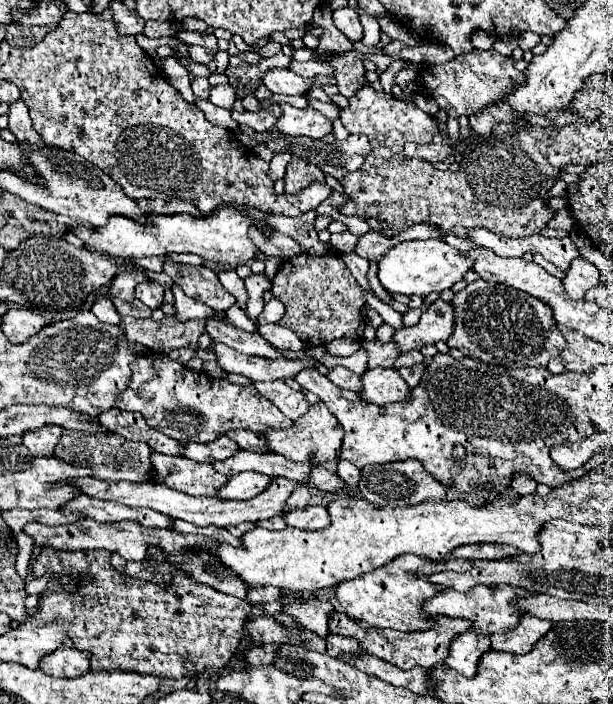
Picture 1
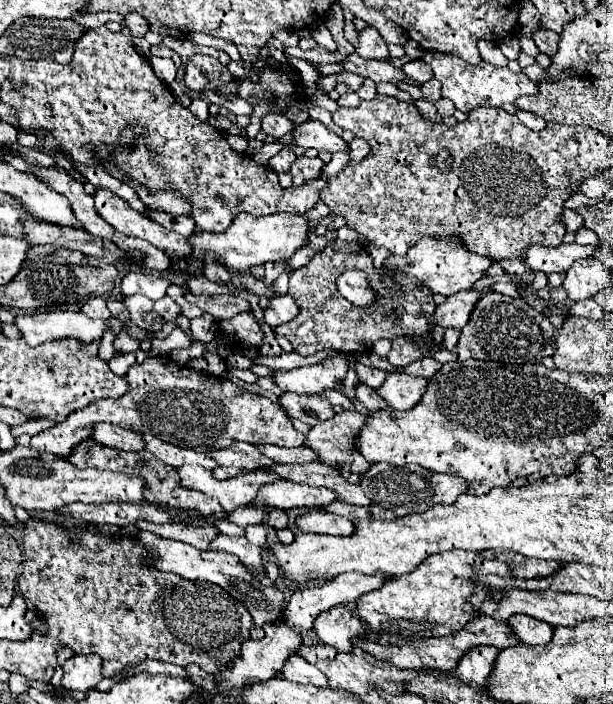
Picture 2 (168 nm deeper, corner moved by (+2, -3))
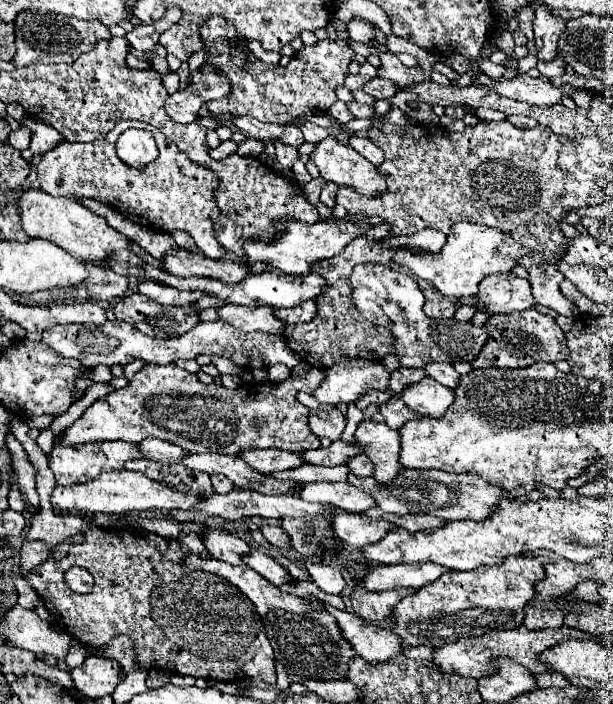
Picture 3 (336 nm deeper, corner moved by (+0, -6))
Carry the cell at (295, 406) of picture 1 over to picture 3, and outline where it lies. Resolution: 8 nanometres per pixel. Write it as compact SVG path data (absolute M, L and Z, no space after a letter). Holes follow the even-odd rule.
M313 410L311 418L309 418L311 432L315 432L317 436L325 436L333 442L341 438L341 434L345 430L345 424L347 424L347 418L339 410L333 410L333 412Z

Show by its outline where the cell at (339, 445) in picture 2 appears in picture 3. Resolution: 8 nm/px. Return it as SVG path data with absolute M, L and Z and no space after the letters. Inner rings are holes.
M363 420L355 432L355 438L365 446L365 454L373 460L373 478L379 484L391 484L403 472L403 466L399 464L399 430L393 430L387 424Z

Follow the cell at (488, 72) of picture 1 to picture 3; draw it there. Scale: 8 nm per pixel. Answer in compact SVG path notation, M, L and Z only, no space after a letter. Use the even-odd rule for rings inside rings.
M479 74L473 84L479 82L487 88L493 88L499 96L507 96L513 100L521 100L521 102L529 102L535 106L555 106L561 104L561 100L565 96L573 96L577 92L575 86L571 84L563 84L563 86L553 86L551 82L543 82L541 78L531 78L527 74L521 74L513 80L507 78L499 78L497 82L493 82L489 76Z

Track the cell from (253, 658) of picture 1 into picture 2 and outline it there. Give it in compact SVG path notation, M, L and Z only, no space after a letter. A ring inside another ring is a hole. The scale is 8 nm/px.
M289 655L289 659L285 661L285 665L281 669L281 675L287 681L311 683L315 687L327 687L325 675L321 675L321 671L317 667L313 667L311 663L307 663L305 659L301 659L299 655Z

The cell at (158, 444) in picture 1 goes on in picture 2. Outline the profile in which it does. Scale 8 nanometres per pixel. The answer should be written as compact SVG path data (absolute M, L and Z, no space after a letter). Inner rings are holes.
M141 435L145 441L145 447L165 465L171 467L181 467L181 465L201 465L205 469L215 469L217 463L213 463L213 459L209 459L205 453L195 453L189 449L181 449L175 447L171 443L165 443L153 435Z

